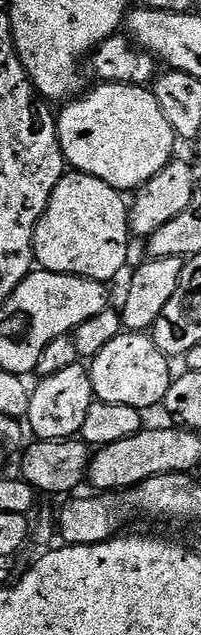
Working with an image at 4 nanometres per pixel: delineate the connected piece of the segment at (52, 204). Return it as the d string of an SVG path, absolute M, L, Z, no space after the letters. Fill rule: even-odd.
M68 172L54 188L48 201L46 212L38 220L32 252L34 262L39 269L49 270L55 274L73 274L79 278L89 278L95 282L111 283L111 278L120 274L120 269L128 262L128 224L129 203L124 202L125 195L110 184L98 180L89 174Z

